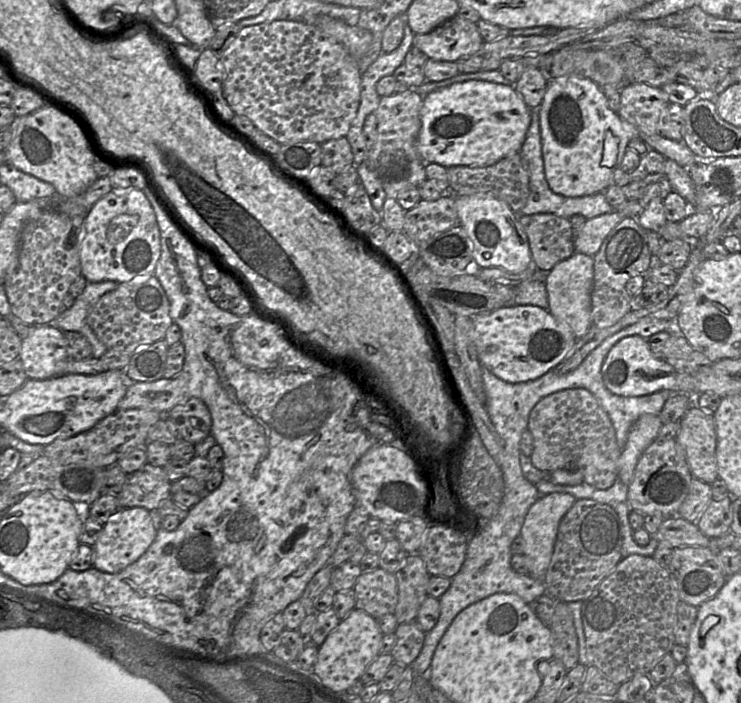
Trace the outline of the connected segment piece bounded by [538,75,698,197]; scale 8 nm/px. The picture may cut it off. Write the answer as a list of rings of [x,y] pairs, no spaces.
[[[582,76],[549,79],[538,110],[545,177],[551,190],[565,197],[604,192],[611,184],[613,173],[621,167],[630,140],[637,136],[643,138],[649,148],[684,168],[692,167],[698,160],[682,141],[642,133],[622,119],[609,108],[602,87]]]

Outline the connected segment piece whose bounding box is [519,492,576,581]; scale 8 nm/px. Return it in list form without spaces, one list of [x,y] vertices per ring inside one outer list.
[[[554,492],[541,495],[530,507],[519,536],[523,540],[523,555],[527,558],[528,575],[532,578],[544,581],[554,551],[559,523],[575,501],[576,498],[571,494]]]

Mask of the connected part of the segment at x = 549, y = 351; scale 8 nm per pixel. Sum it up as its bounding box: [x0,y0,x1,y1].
[473,305,577,383]

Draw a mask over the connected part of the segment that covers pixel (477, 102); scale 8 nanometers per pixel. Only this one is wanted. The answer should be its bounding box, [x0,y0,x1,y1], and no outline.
[417,80,531,167]

